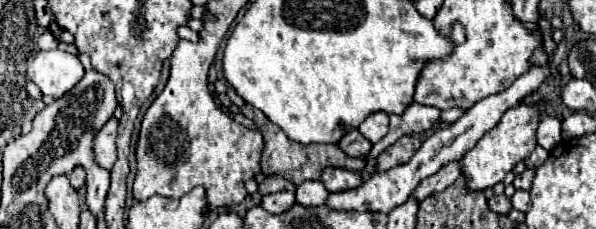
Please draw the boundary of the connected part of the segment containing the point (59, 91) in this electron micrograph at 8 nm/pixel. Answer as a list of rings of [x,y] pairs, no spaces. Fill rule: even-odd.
[[[61,49],[39,51],[27,67],[27,79],[31,79],[43,95],[53,99],[59,99],[71,91],[81,81],[83,73],[85,71],[79,57]]]

